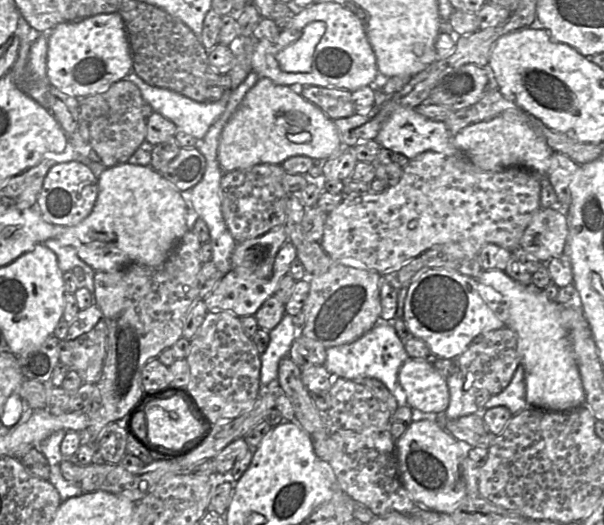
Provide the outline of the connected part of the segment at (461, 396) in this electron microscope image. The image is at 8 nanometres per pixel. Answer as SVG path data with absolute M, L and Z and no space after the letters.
M461 371L446 378L449 388L450 402L444 412L444 418L454 420L462 416L481 412L476 404L476 389L470 386Z

